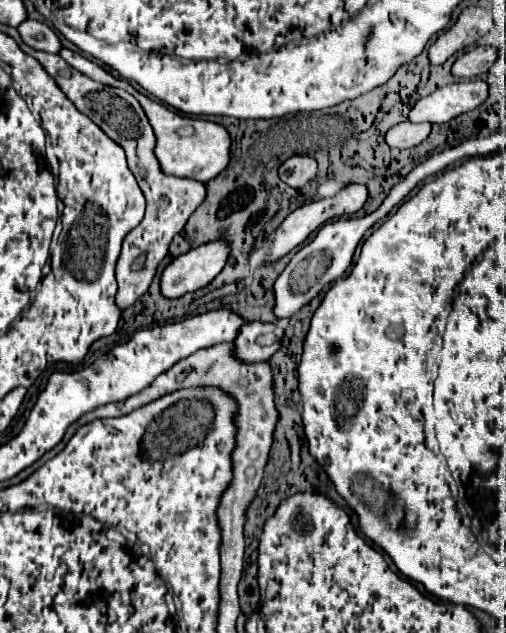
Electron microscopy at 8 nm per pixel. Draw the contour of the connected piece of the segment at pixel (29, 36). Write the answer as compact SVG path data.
M26 18L16 30L18 30L22 42L34 50L44 50L44 52L56 54L62 48L56 32L50 26L46 26L44 22Z

